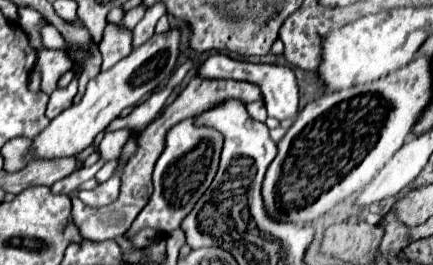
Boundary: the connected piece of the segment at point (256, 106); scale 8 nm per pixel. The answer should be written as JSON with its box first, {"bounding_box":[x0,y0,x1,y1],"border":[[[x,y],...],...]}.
{"bounding_box":[247,100,268,122],"border":[[[263,100],[248,104],[247,110],[253,120],[265,122],[268,117]]]}

